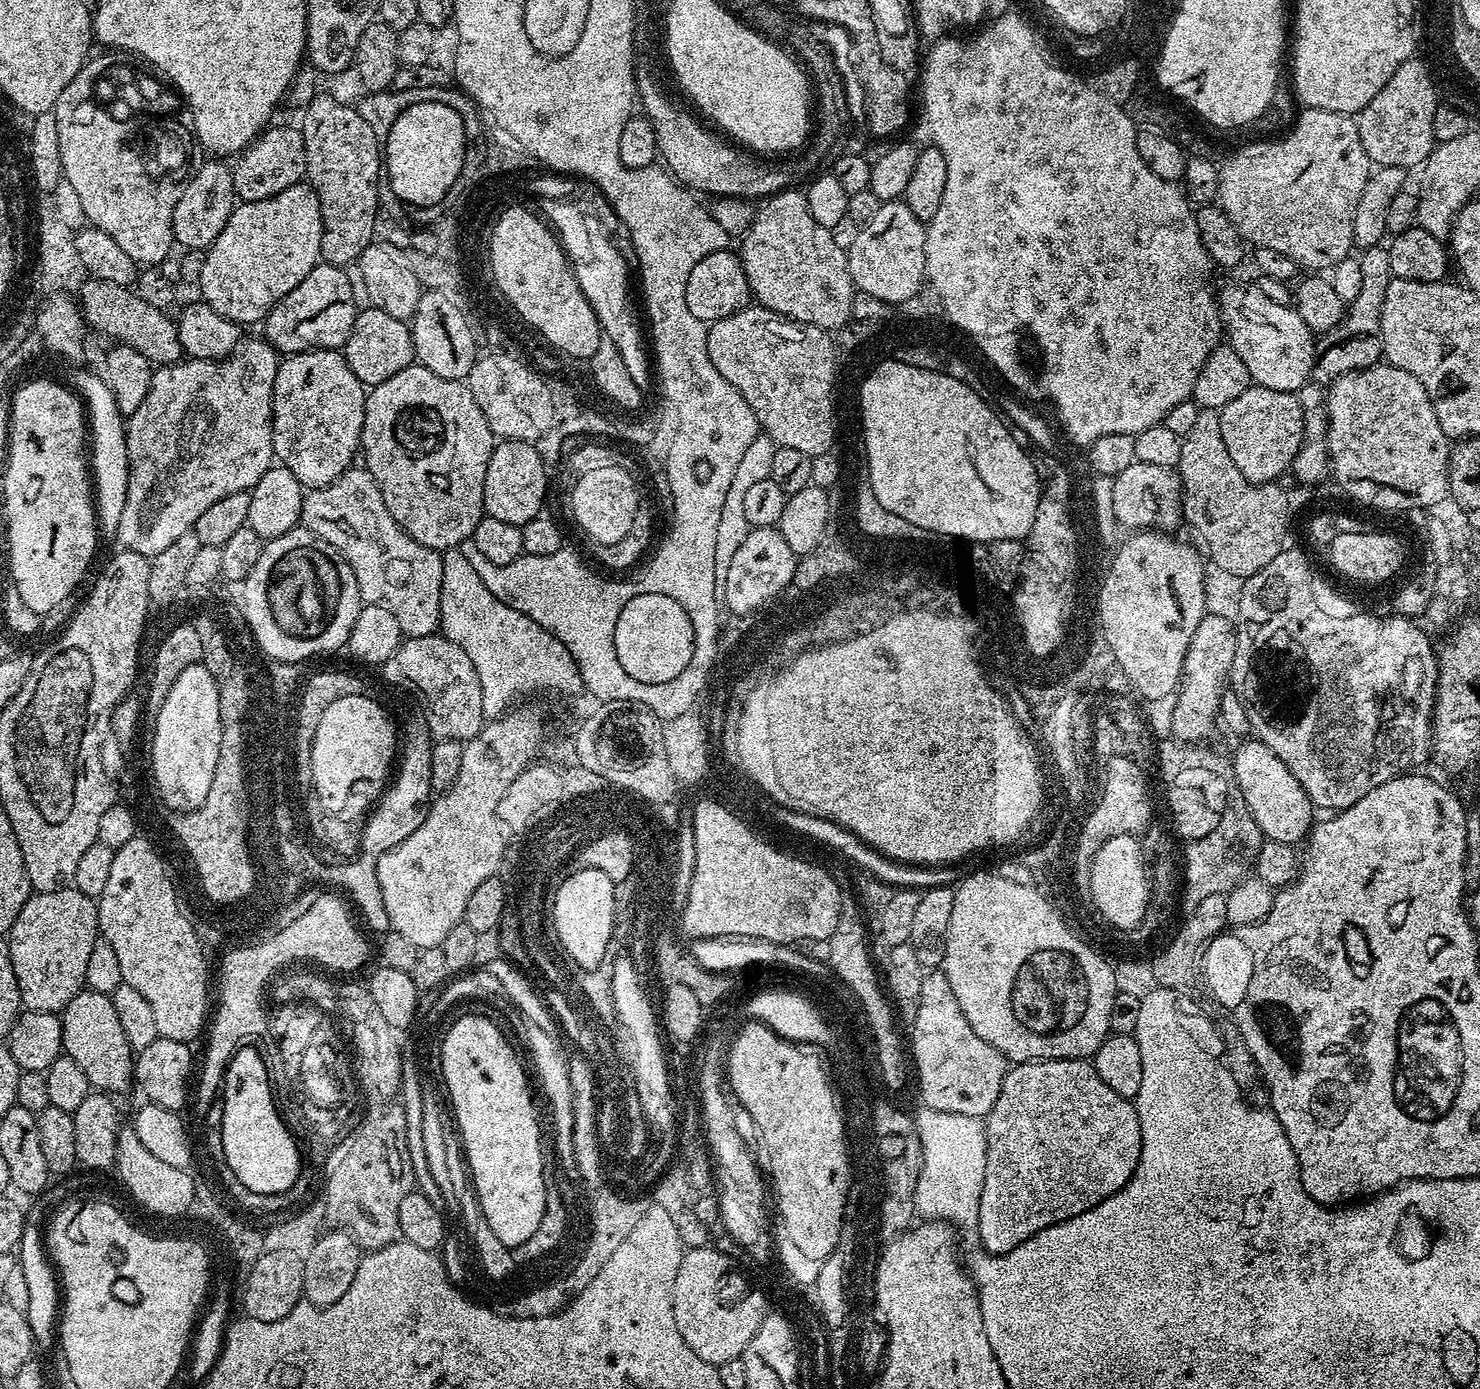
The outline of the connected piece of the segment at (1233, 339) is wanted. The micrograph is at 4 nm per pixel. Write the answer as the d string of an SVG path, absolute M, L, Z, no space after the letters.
M1248 282L1248 284L1228 284L1218 292L1218 303L1220 305L1220 322L1222 325L1223 335L1226 337L1227 347L1234 350L1234 354L1238 354L1238 358L1242 358L1242 362L1246 362L1246 370L1250 370L1250 378L1253 385L1261 388L1269 388L1270 390L1282 390L1283 392L1297 393L1304 384L1312 380L1312 367L1316 365L1316 357L1318 355L1317 337L1306 326L1306 322L1302 322L1302 318L1296 312L1295 307L1278 305L1273 299L1266 298L1266 295L1256 288L1255 283Z

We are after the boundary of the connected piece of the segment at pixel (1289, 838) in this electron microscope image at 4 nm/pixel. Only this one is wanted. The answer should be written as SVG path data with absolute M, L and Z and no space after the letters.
M1248 738L1241 744L1244 745L1234 752L1233 770L1235 783L1240 786L1240 792L1248 803L1247 811L1256 819L1256 825L1267 839L1299 845L1299 840L1301 843L1307 837L1314 824L1312 801L1283 759L1276 756L1264 741Z

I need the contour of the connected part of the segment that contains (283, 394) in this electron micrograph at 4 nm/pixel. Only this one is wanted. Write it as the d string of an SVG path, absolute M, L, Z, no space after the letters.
M315 348L309 352L299 352L284 356L274 378L272 395L272 451L275 459L298 478L305 489L321 488L346 469L353 467L360 448L360 435L364 421L365 381L354 374L354 370L344 361L339 351L330 348Z

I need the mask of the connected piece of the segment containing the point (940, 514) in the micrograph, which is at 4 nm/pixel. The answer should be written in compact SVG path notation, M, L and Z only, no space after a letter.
M886 364L876 371L875 376L868 380L864 388L865 423L868 429L868 449L871 452L872 462L870 480L876 487L877 496L884 505L891 508L891 513L907 516L917 524L927 525L929 529L939 529L949 534L951 538L957 535L980 539L991 539L991 536L1019 536L1031 523L1032 510L1035 508L1036 481L1032 474L1037 469L1037 465L1024 453L1023 446L1012 437L1013 429L1005 423L1001 413L996 408L992 409L969 384L967 379L958 381L957 378L948 377L943 372L934 370L917 372L914 368L905 367L903 364Z

